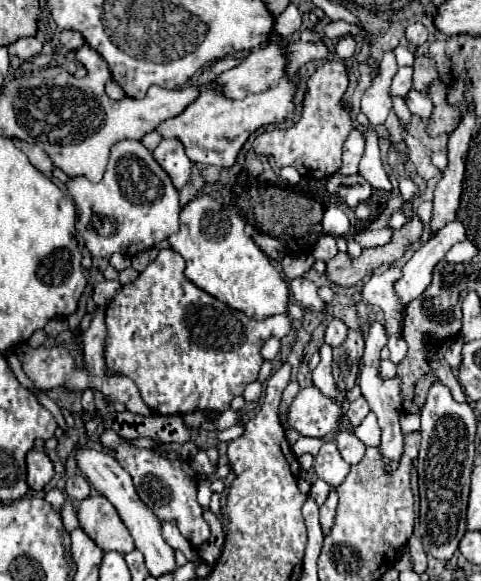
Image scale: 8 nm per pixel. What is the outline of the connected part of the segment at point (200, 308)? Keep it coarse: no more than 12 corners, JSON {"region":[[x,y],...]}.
{"region":[[161,249],[107,305],[107,367],[159,415],[227,411],[291,331]]}

